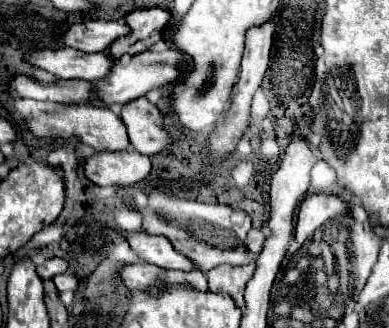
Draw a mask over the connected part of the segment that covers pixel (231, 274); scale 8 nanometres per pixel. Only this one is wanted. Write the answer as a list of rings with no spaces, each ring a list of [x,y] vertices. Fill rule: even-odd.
[[[247,264],[247,266],[217,266],[217,268],[207,272],[209,290],[229,294],[239,308],[245,308],[243,292],[245,292],[245,284],[253,278],[253,274],[255,274],[253,264]]]

